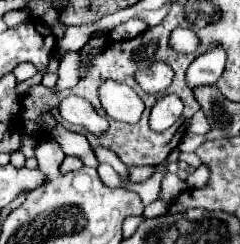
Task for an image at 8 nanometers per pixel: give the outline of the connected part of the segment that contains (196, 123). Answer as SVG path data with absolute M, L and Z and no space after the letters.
M202 110L197 111L197 113L192 116L187 131L200 135L205 135L210 131L210 124Z

